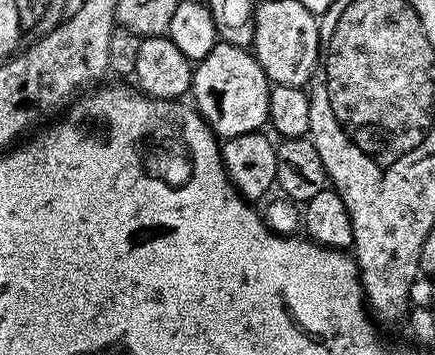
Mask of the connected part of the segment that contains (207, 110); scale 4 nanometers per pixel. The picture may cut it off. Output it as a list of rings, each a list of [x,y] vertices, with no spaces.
[[[220,41],[214,51],[210,51],[210,55],[195,66],[190,97],[196,112],[204,118],[217,138],[227,139],[265,128],[270,107],[269,88],[268,76],[257,63],[255,53]]]

